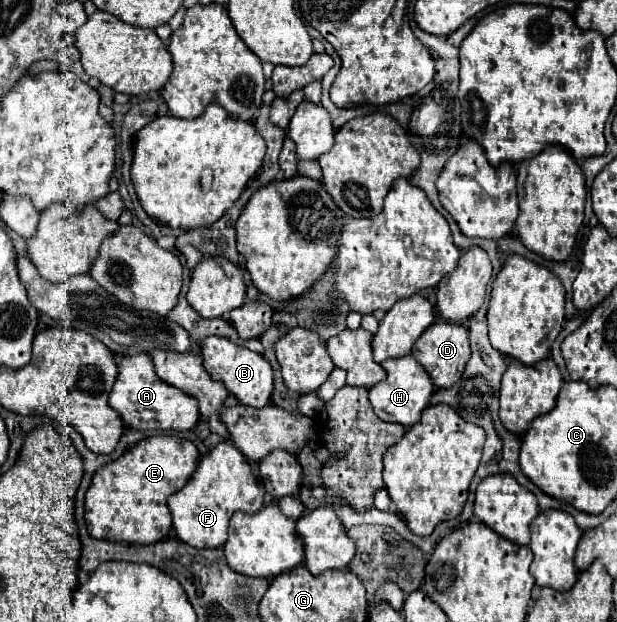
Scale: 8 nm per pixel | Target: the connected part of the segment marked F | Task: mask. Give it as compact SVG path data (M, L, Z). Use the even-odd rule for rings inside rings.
M218 443L206 453L182 491L168 497L176 535L194 547L220 547L228 537L228 521L234 511L256 513L264 507L264 489L252 475L246 457L230 443Z

